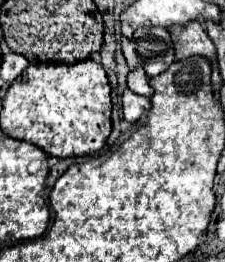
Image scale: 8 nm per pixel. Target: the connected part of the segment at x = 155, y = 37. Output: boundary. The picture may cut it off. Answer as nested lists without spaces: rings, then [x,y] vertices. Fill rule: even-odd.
[[[137,28],[133,38],[121,38],[129,70],[141,66],[149,78],[165,72],[173,62],[173,44],[165,28]]]

